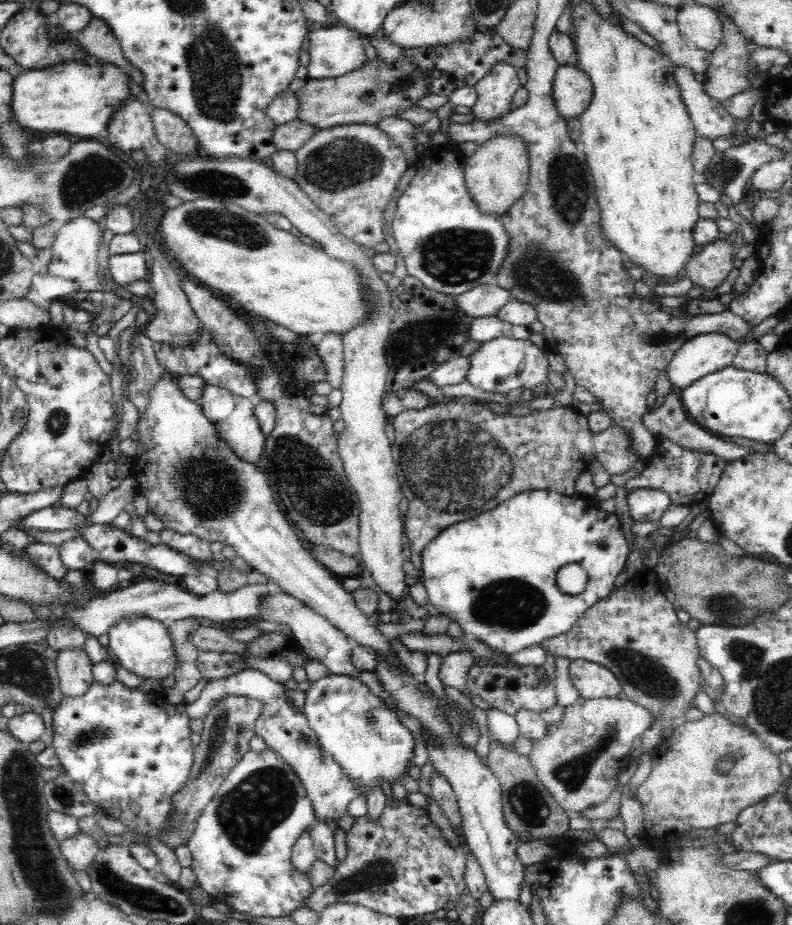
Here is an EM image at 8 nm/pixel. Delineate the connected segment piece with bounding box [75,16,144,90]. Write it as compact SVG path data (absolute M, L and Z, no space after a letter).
M93 16L88 26L77 32L75 37L79 46L86 52L97 56L100 63L118 67L120 72L129 74L144 90L144 74L124 58L120 43L103 18Z

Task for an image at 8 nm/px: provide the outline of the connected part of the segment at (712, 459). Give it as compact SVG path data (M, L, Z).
M657 436L654 454L647 460L641 473L626 481L624 489L627 494L634 489L660 489L670 498L674 506L689 506L706 501L716 488L727 461L715 454L703 451L688 450L682 445L670 442Z

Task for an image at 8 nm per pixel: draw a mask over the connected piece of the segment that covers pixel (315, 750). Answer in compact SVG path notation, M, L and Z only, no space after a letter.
M246 669L235 675L220 680L211 680L201 690L200 697L194 703L185 705L187 714L196 720L203 721L221 699L229 695L241 695L254 700L260 700L264 710L255 721L255 733L260 736L270 751L288 764L300 783L304 786L306 797L312 801L315 822L335 822L347 815L350 800L358 796L356 785L344 777L340 765L332 759L332 755L325 752L318 737L309 728L309 723L300 713L297 713L288 701L286 686L270 679L268 675L256 669Z

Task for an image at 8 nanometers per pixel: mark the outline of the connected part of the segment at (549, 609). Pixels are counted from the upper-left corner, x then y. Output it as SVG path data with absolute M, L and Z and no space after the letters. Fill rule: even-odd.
M530 490L436 534L422 550L418 570L422 573L428 601L441 615L457 622L466 638L480 640L496 654L512 655L532 645L541 646L546 640L572 630L596 602L616 588L615 578L624 568L628 555L622 523L615 512L602 511L593 498ZM570 562L579 564L588 573L588 588L576 597L563 594L556 585L558 568Z

